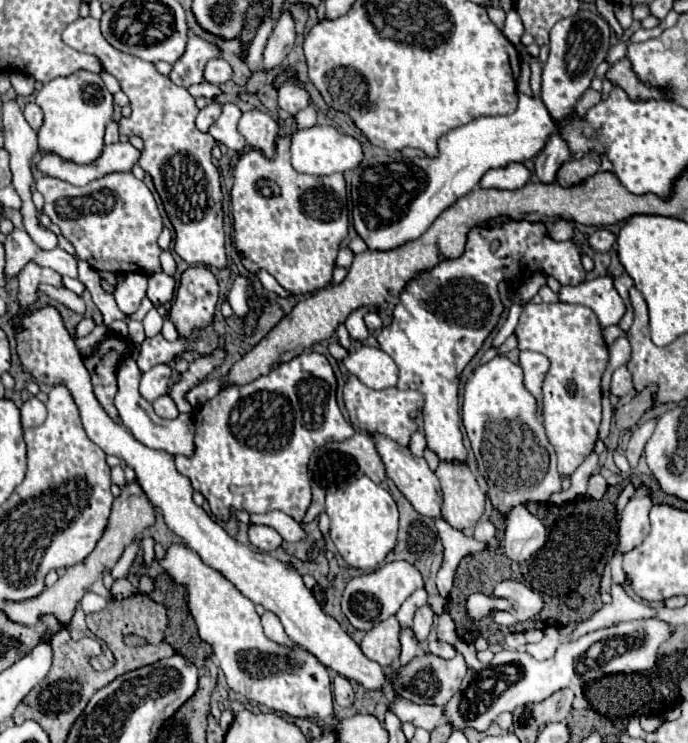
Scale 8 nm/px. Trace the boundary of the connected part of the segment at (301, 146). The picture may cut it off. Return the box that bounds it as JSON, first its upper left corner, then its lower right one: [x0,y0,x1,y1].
[292,124,364,176]

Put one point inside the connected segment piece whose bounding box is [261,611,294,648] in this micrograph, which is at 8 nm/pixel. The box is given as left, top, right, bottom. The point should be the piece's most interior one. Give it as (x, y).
(274, 630)

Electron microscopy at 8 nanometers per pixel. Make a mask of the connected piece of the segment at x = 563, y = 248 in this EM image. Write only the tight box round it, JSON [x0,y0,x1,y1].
[378,218,586,462]

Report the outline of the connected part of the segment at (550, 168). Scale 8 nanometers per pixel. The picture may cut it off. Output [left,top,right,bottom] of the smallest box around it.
[536,136,570,184]

